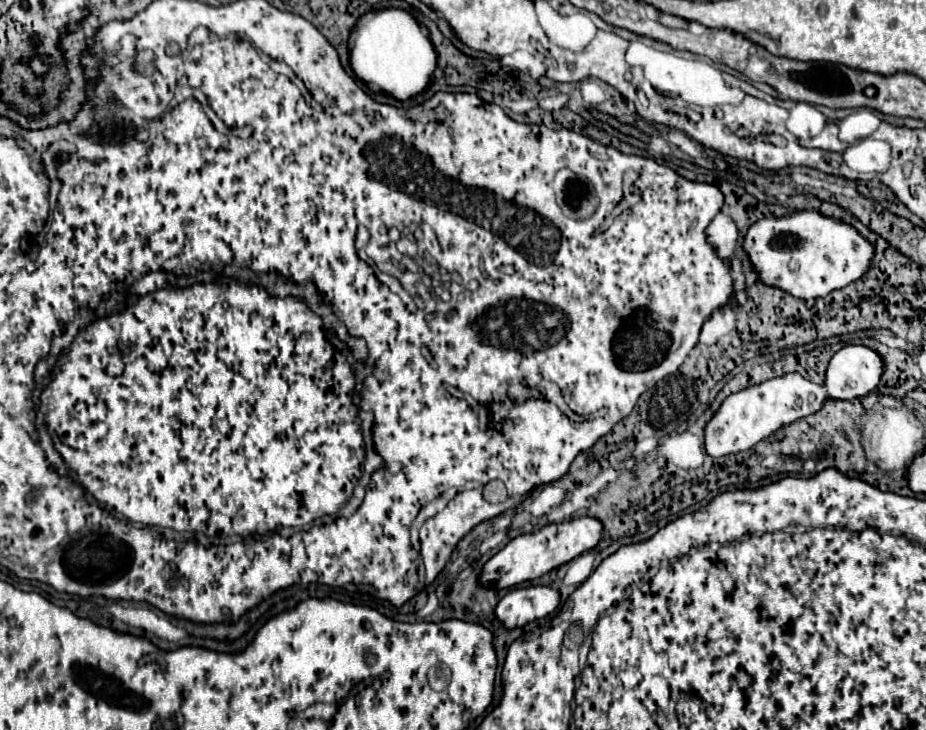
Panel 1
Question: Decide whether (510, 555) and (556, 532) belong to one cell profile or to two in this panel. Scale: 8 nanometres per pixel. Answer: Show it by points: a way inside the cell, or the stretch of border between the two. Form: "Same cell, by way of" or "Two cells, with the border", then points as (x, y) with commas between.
Same cell, by way of (530, 544)

